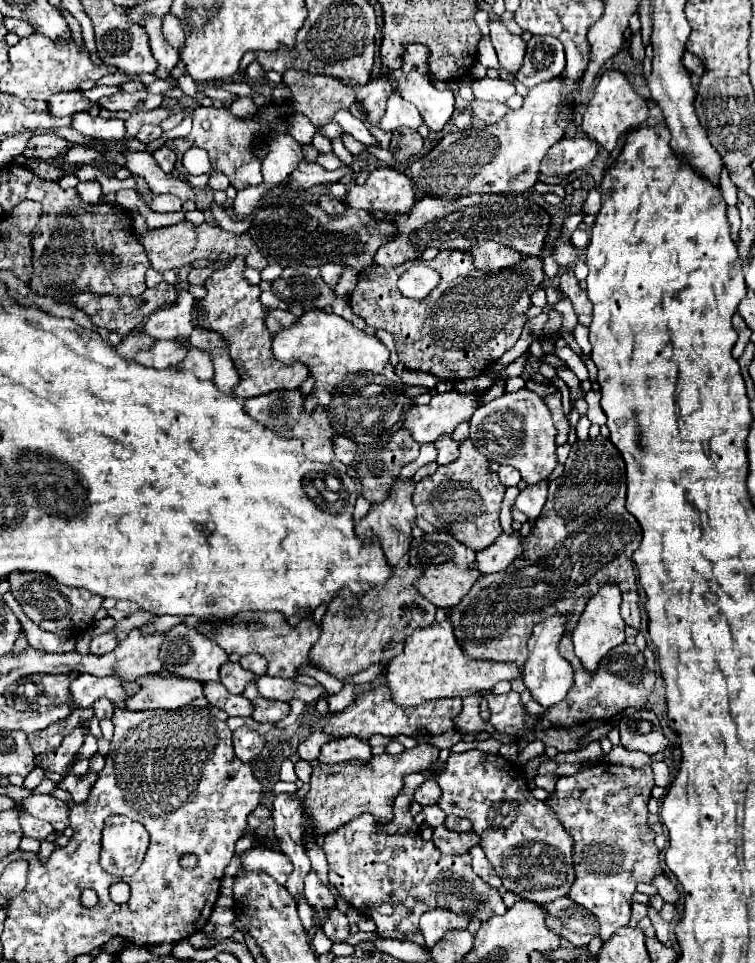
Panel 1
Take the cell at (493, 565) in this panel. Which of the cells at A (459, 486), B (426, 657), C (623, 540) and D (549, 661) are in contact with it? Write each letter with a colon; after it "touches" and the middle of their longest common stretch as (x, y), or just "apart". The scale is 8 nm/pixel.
A: touches (489, 545)
B: apart
C: touches (508, 565)
D: apart

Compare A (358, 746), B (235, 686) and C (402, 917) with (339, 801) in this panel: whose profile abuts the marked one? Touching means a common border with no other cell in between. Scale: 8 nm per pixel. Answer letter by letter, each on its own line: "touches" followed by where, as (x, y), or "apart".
A: touches (347, 761)
B: apart
C: touches (397, 795)

